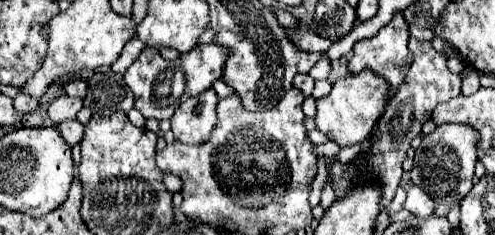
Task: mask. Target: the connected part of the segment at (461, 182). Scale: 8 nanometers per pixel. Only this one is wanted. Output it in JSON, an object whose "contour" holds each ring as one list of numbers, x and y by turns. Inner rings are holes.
{"contour":[[439,125,433,133,425,135,415,151,411,181,419,185,433,201,453,203,463,199,473,187,473,169,477,163,477,133,469,125]]}

